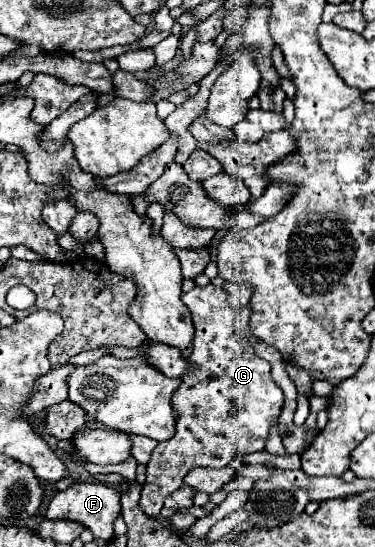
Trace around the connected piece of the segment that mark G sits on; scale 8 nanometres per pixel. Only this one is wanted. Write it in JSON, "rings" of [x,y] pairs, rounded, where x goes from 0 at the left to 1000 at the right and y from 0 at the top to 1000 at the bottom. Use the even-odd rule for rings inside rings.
{"rings":[[[568,519],[520,523],[483,548],[515,578],[520,618],[504,658],[525,673],[483,687],[488,702],[461,720],[461,746],[472,750],[467,797],[424,808],[392,848],[392,881],[371,925],[397,947],[424,943],[440,907],[488,885],[509,856],[595,856],[637,830],[701,823],[717,779],[755,746],[755,717],[723,695],[717,665],[680,647],[669,625],[621,611],[632,567],[611,556],[605,530]]]}

